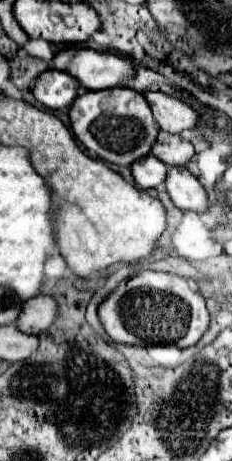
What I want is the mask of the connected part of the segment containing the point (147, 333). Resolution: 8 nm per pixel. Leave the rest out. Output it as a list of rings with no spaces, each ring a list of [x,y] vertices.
[[[142,270],[134,278],[120,282],[98,308],[98,318],[106,334],[120,344],[174,344],[194,346],[208,328],[210,314],[206,300],[182,276]]]

